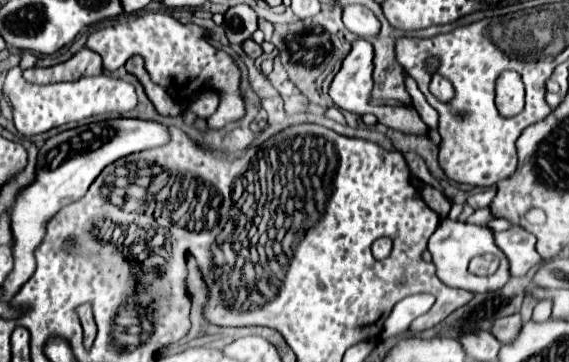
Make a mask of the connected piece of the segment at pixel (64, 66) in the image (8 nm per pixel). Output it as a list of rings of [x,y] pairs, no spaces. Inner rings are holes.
[[[83,47],[69,61],[47,67],[47,69],[39,69],[39,67],[27,69],[27,71],[23,71],[23,77],[29,83],[45,85],[45,83],[59,83],[59,81],[75,81],[75,79],[81,79],[87,75],[99,75],[99,73],[103,73],[101,57],[95,51]]]

